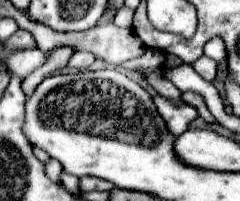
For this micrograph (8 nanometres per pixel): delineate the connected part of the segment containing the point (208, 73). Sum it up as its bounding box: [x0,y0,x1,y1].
[192,55,218,81]

